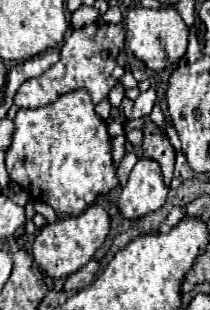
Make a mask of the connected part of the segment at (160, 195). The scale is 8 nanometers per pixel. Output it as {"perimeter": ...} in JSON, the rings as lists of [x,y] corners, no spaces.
{"perimeter":[[[140,158],[130,172],[128,184],[122,188],[118,210],[128,220],[138,220],[158,210],[168,196],[168,188],[162,182],[160,166],[152,160]]]}

